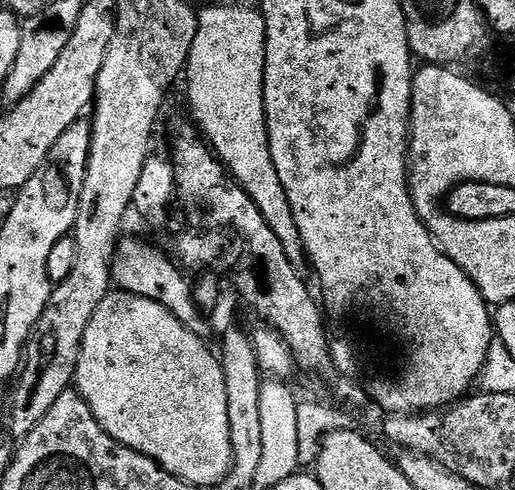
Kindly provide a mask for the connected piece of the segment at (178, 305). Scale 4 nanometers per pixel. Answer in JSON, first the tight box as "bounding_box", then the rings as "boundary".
{"bounding_box":[112,238,208,337],"boundary":[[[124,238],[116,246],[116,259],[112,261],[112,279],[123,291],[145,296],[166,306],[166,310],[170,310],[170,314],[174,314],[174,318],[178,318],[178,322],[186,326],[186,330],[207,337],[208,320],[204,317],[207,315],[196,302],[193,281],[188,281],[183,276],[185,273],[171,259],[169,260],[154,245],[147,244],[144,240]]]}

